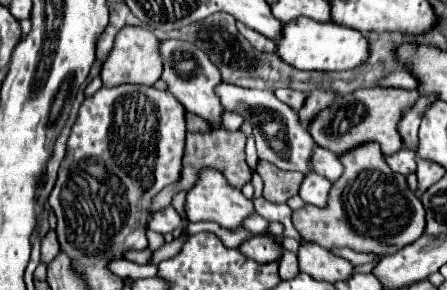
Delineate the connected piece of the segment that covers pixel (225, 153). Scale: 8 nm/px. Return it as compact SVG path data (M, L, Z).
M209 130L209 132L187 132L187 138L185 138L185 156L183 156L183 172L181 172L181 180L173 186L167 186L163 188L155 200L151 202L151 214L161 210L161 208L167 208L171 206L171 200L173 196L179 192L179 190L189 190L191 184L195 184L197 180L197 174L201 168L217 168L225 174L225 178L229 180L231 186L235 188L241 188L249 178L251 178L251 172L249 172L249 166L245 162L245 140L247 140L247 134L243 134L241 130L235 130L235 132L227 132L227 130Z

